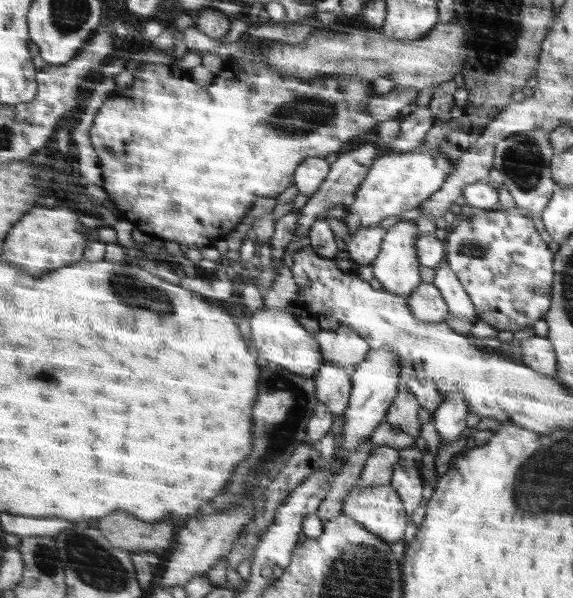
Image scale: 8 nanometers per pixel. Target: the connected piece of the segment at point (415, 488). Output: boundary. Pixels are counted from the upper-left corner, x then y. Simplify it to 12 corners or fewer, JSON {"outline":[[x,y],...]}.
{"outline":[[394,466],[391,486],[408,514],[422,502],[418,468]]}

